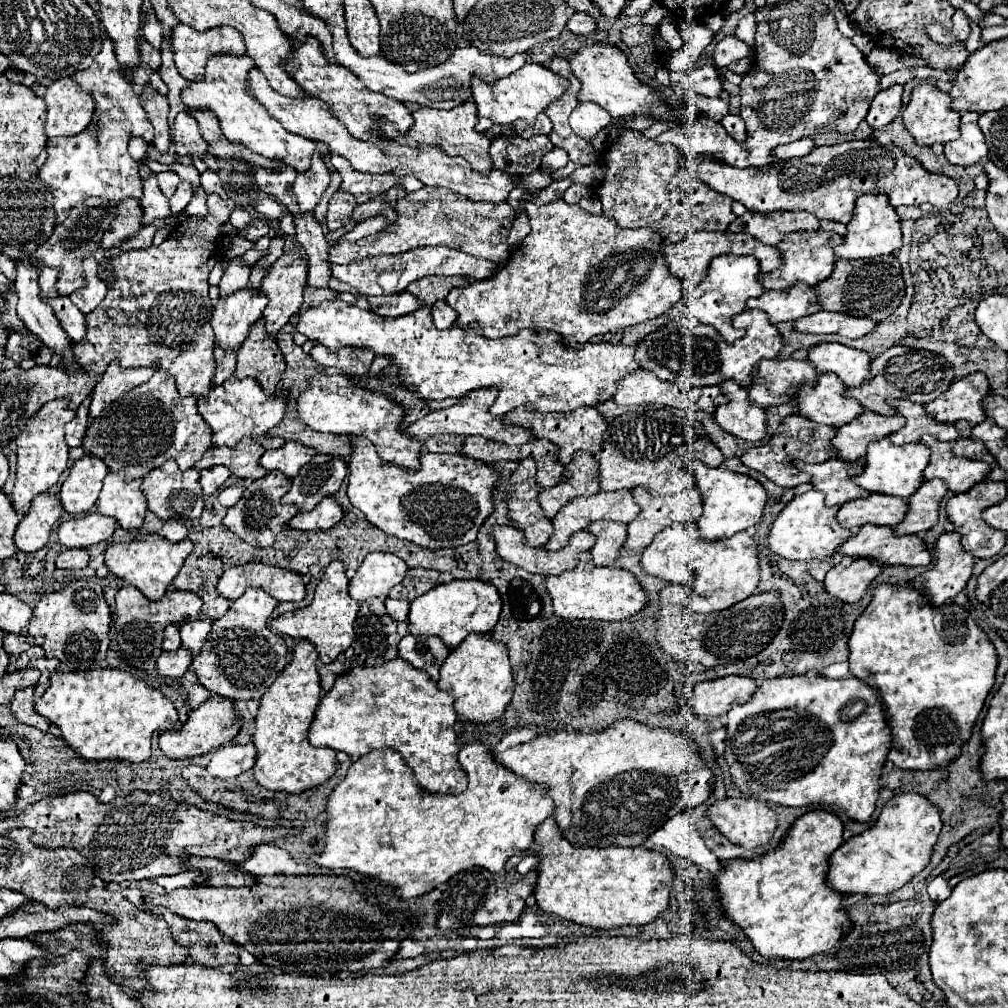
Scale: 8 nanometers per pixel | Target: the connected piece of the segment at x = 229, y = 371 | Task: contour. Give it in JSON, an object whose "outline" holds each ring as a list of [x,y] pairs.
{"outline":[[[220,347],[214,349],[214,361],[216,361],[216,369],[214,369],[214,377],[212,377],[212,383],[214,385],[220,385],[224,383],[228,377],[234,375],[234,369],[236,369],[236,353],[232,351],[222,351]]]}

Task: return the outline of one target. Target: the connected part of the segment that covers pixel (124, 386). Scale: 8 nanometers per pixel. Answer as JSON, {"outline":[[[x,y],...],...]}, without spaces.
{"outline":[[[112,361],[102,375],[102,379],[96,383],[92,391],[92,405],[90,405],[90,417],[98,417],[100,411],[112,403],[114,399],[120,399],[122,395],[128,395],[136,385],[146,383],[156,369],[120,369],[116,361]]]}

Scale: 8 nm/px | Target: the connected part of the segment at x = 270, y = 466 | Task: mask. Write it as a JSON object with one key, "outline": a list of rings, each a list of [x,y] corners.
{"outline":[[[288,441],[280,449],[268,449],[260,457],[260,465],[266,471],[280,471],[286,477],[294,477],[302,465],[306,465],[316,451],[312,447],[306,447],[302,443]]]}

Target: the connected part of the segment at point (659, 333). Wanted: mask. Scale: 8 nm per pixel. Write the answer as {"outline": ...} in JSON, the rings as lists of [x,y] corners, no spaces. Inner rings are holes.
{"outline":[[[746,309],[732,319],[738,329],[744,329],[746,335],[734,343],[726,343],[724,337],[710,325],[662,325],[654,333],[648,333],[636,345],[638,365],[646,371],[658,375],[658,379],[666,379],[678,383],[682,387],[706,387],[706,385],[720,385],[724,379],[734,379],[740,387],[750,387],[756,363],[760,359],[776,359],[782,349],[782,337],[776,325],[770,323],[768,315],[758,309]]]}

